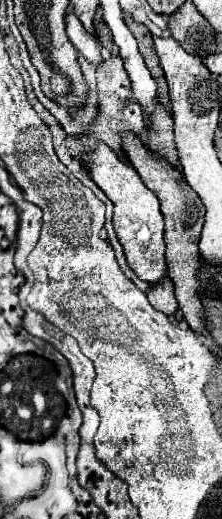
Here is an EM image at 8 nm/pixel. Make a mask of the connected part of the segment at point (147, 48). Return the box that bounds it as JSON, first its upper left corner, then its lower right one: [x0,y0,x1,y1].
[124,16,172,112]

